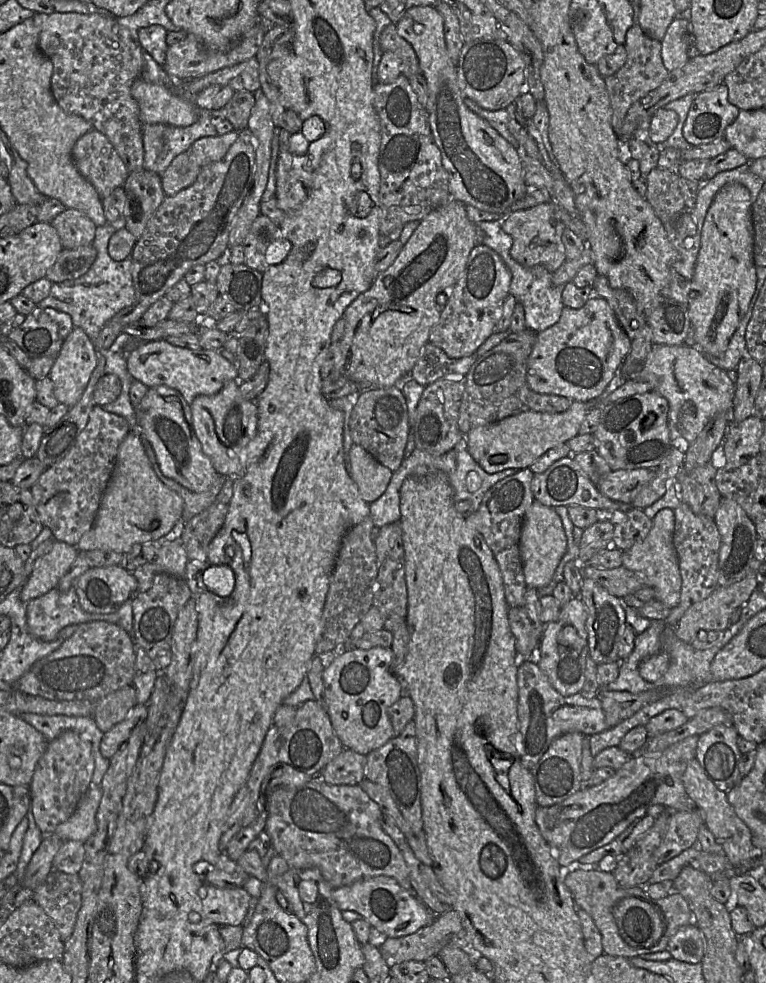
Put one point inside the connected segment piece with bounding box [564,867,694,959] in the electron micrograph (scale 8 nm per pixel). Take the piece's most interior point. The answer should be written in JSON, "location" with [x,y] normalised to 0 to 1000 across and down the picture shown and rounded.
{"location":[824,939]}

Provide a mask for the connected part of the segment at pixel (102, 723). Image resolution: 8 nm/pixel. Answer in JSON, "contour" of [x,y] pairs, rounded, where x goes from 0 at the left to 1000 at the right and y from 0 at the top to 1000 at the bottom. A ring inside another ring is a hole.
{"contour":[[[170,696],[121,714],[121,729],[128,741],[138,746],[163,731],[179,716],[176,699]]]}

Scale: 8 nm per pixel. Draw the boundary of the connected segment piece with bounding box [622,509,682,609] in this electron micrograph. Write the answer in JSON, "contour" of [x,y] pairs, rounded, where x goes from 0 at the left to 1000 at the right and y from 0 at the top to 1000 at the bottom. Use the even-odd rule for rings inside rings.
{"contour":[[[862,519],[852,527],[851,537],[843,547],[829,552],[822,558],[812,561],[812,576],[828,582],[842,596],[852,598],[856,610],[875,620],[883,617],[888,611],[890,594],[884,563],[879,554],[880,533],[880,519]]]}

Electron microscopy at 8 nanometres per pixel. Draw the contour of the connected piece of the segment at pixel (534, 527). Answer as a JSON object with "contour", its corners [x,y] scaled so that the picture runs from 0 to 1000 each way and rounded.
{"contour":[[[697,509],[684,524],[678,550],[678,561],[688,597],[704,599],[721,591],[727,576],[740,561],[740,555],[734,529],[725,518]]]}

